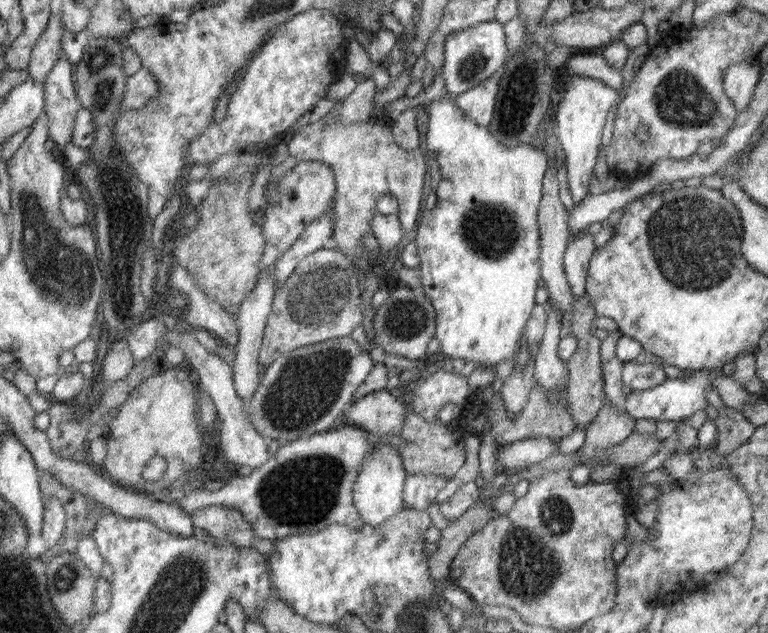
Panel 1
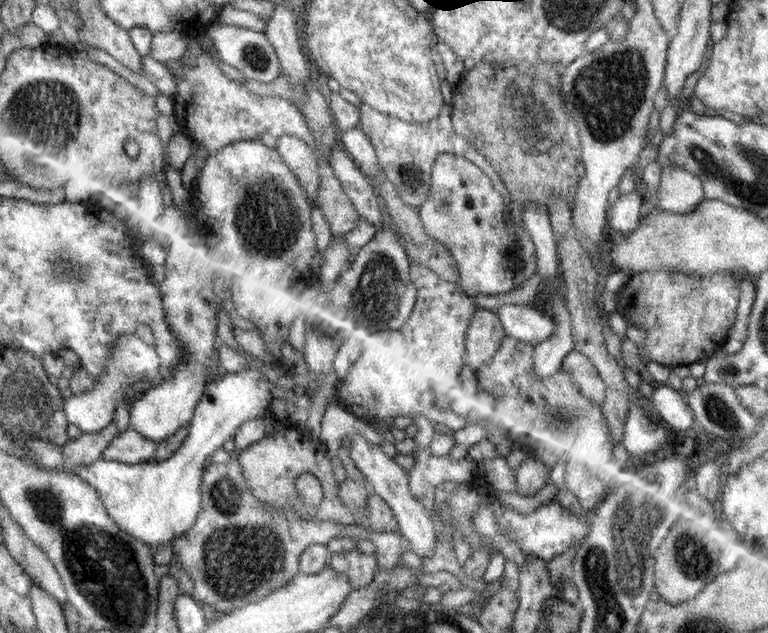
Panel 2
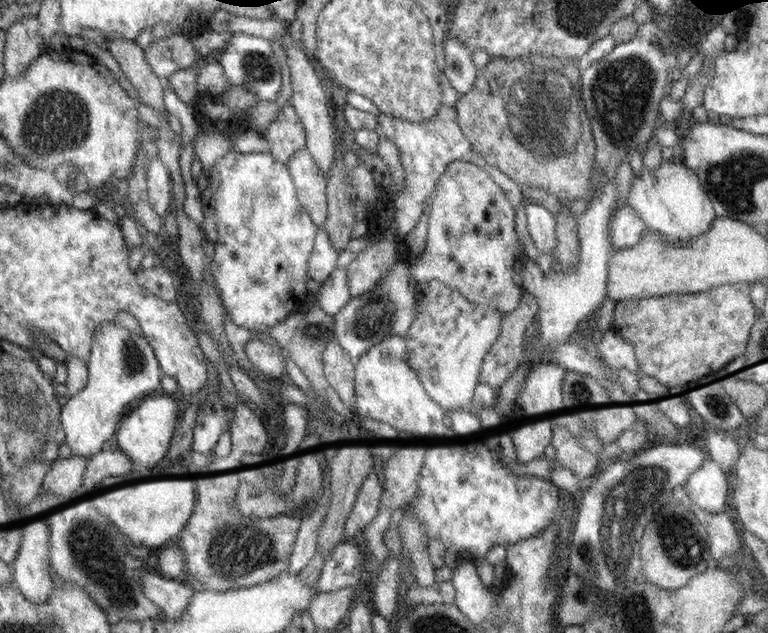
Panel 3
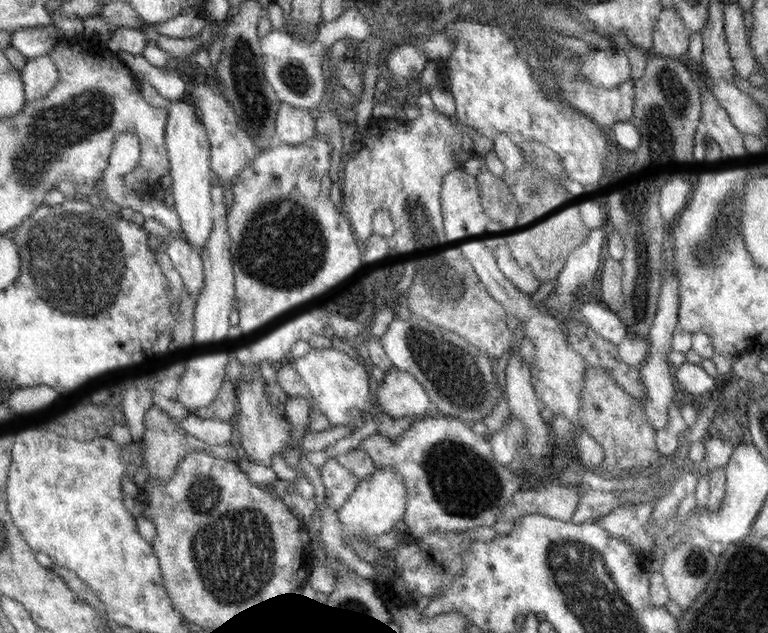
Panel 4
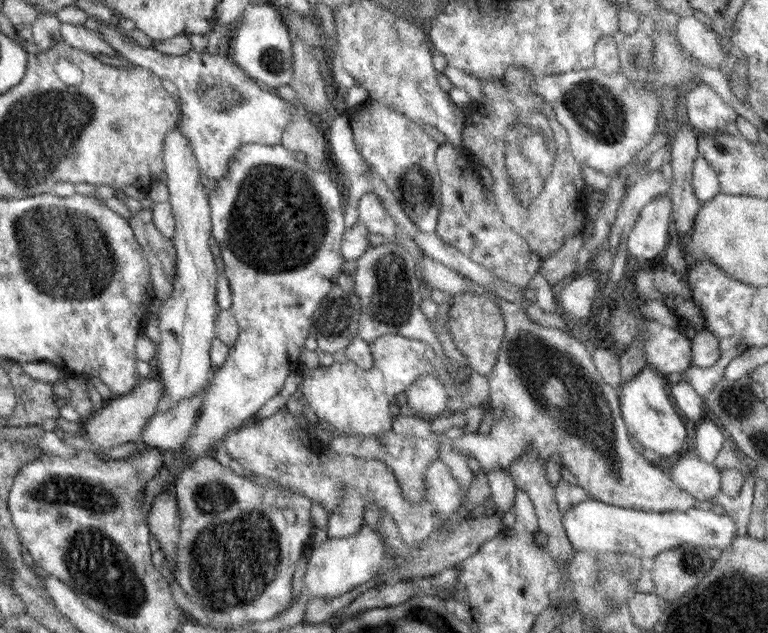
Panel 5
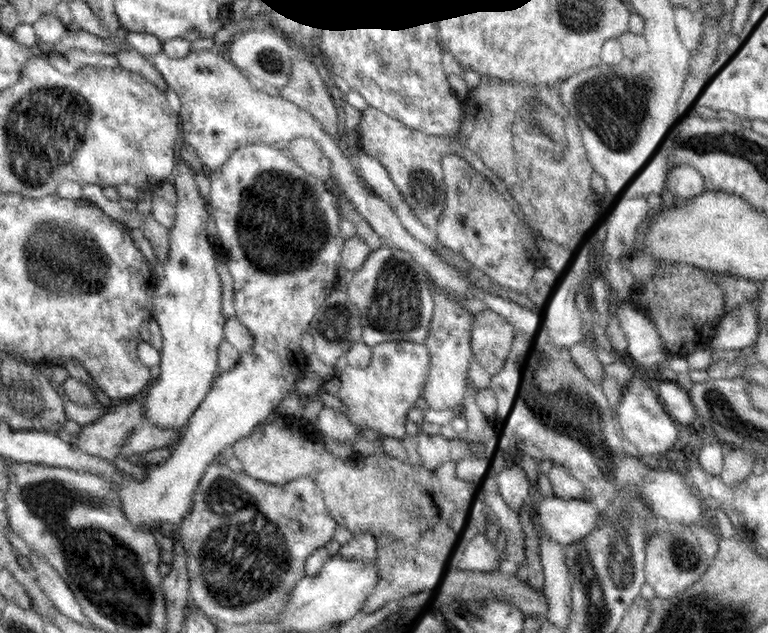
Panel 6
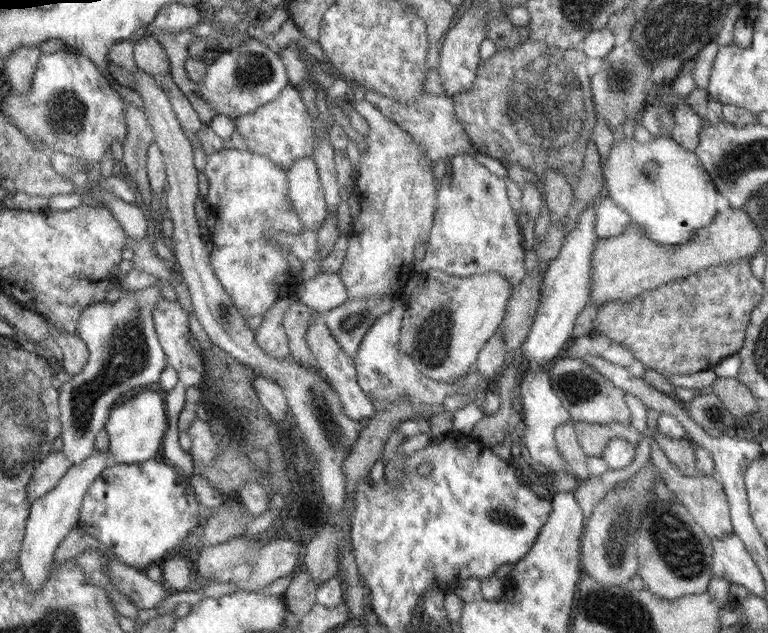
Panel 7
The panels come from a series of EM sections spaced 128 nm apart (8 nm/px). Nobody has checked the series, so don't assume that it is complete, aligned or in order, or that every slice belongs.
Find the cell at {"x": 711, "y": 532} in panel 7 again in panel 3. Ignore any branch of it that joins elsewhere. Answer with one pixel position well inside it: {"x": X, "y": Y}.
{"x": 708, "y": 489}

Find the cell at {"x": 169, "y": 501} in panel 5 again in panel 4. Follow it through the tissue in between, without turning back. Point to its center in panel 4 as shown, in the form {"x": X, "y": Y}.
{"x": 165, "y": 443}

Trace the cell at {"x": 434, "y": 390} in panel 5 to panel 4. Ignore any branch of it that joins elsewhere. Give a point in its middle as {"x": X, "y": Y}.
{"x": 400, "y": 395}

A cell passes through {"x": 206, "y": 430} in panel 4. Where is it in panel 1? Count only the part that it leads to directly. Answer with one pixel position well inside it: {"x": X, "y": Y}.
{"x": 523, "y": 454}

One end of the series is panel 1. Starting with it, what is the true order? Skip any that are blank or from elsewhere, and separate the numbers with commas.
1, 4, 5, 6, 2, 3, 7

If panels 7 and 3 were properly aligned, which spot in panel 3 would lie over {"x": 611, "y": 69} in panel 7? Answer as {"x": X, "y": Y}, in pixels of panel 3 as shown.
{"x": 612, "y": 74}

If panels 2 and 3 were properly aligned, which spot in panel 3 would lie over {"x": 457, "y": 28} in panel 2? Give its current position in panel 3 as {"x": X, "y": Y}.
{"x": 463, "y": 34}

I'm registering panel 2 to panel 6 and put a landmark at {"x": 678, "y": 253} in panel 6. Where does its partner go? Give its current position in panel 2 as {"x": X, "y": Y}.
{"x": 683, "y": 255}

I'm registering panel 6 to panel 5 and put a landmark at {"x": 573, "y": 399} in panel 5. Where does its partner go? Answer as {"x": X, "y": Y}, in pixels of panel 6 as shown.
{"x": 564, "y": 394}

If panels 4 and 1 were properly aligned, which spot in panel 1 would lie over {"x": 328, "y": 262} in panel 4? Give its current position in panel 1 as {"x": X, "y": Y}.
{"x": 445, "y": 242}

